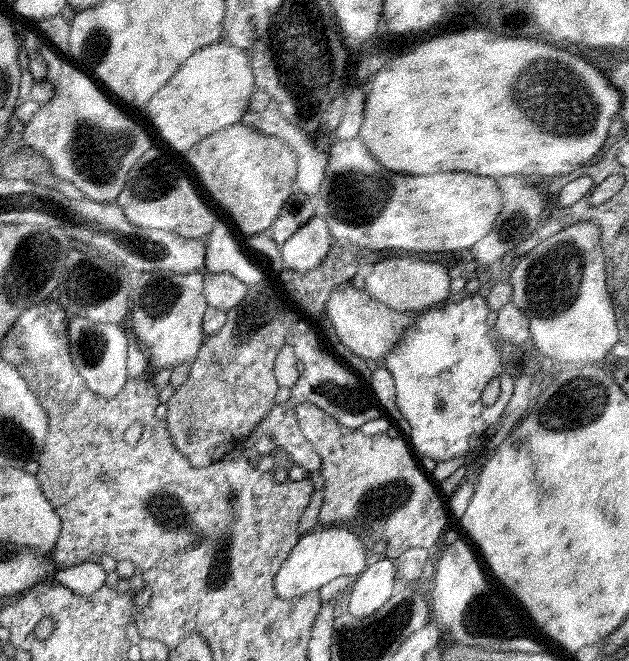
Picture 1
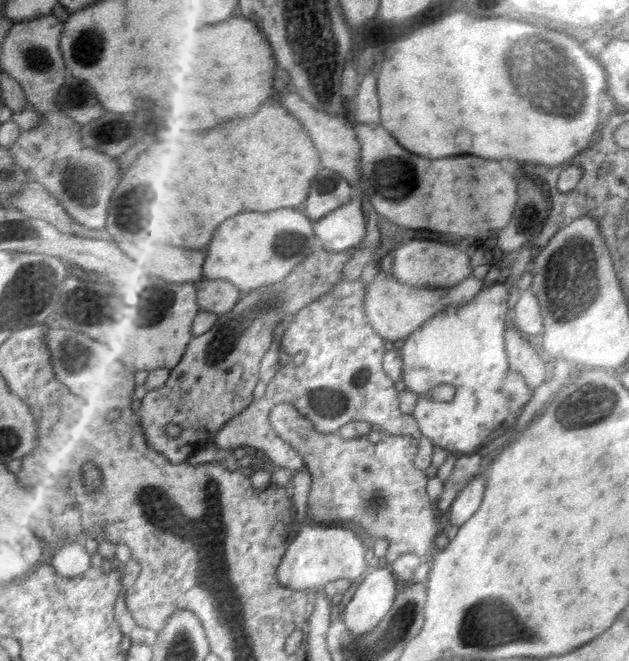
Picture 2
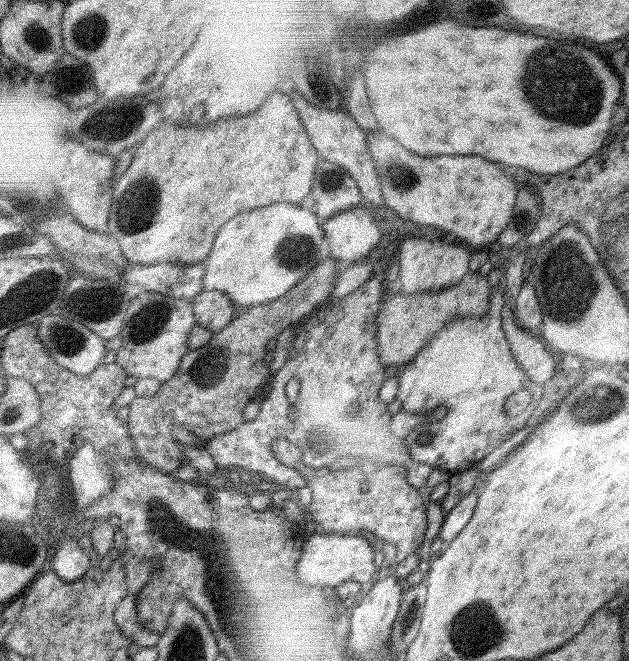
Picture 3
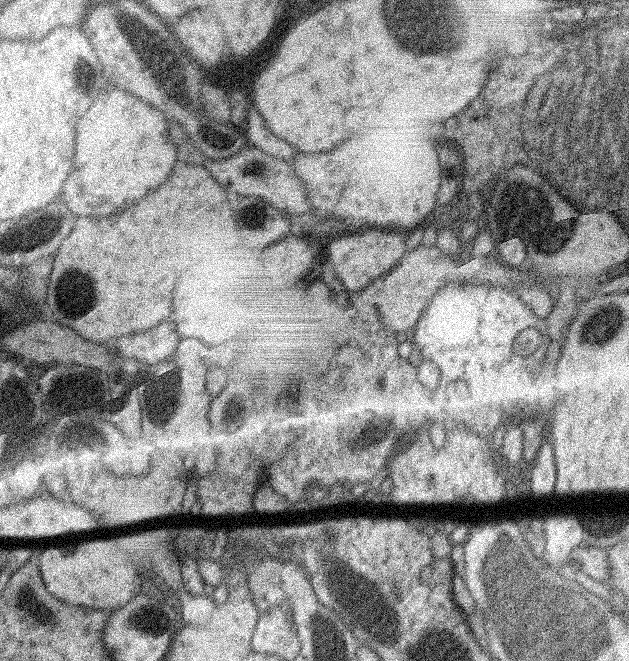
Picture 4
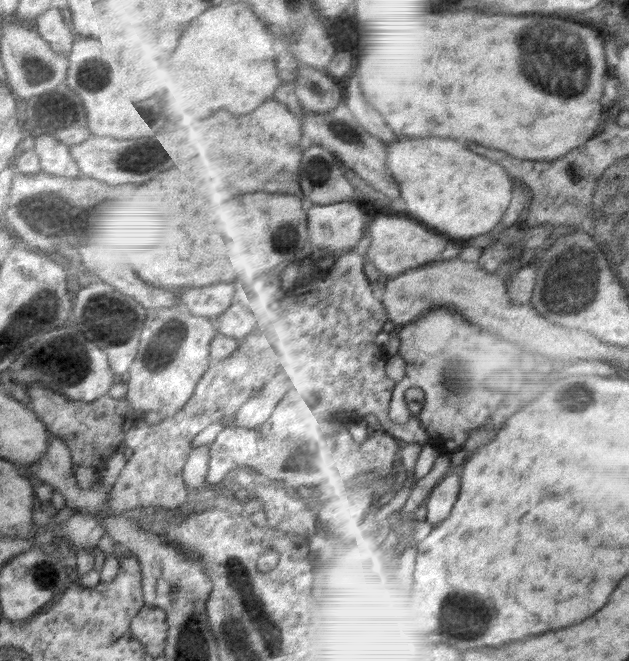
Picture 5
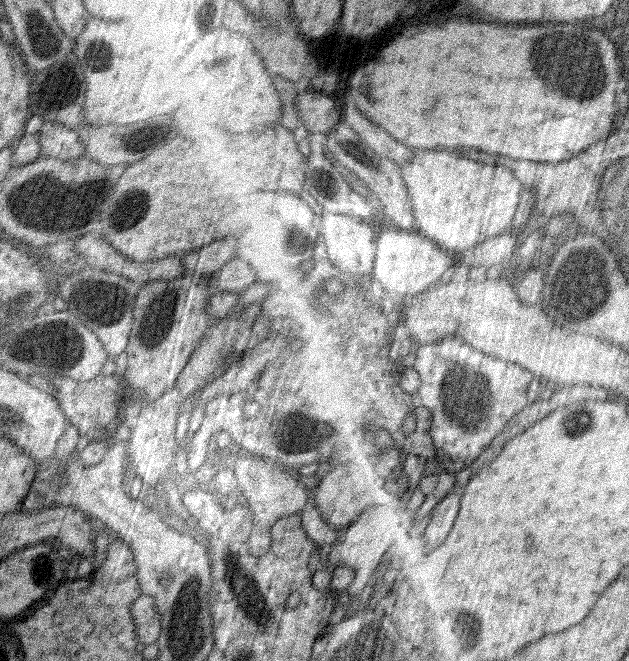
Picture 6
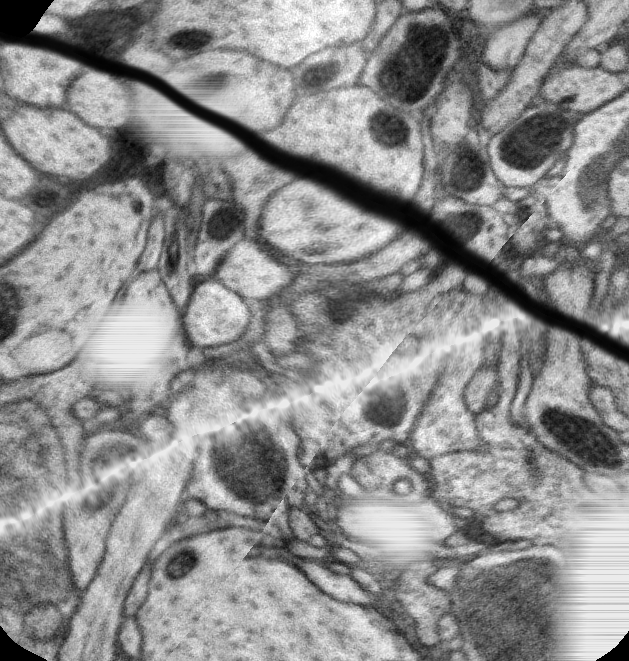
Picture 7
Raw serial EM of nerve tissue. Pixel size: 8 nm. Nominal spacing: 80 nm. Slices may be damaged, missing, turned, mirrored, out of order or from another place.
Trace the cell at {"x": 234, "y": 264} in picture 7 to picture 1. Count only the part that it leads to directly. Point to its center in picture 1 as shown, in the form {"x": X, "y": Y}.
{"x": 311, "y": 245}

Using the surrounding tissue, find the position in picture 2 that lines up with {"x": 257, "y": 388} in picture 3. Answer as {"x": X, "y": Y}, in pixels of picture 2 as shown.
{"x": 264, "y": 361}

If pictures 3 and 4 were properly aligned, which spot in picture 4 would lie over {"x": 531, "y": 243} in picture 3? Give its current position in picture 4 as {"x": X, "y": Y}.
{"x": 467, "y": 191}

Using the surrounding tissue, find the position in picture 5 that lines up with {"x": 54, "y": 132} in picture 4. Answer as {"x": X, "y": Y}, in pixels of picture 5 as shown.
{"x": 162, "y": 20}

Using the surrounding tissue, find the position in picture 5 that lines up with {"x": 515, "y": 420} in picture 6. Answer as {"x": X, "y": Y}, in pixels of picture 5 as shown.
{"x": 511, "y": 399}

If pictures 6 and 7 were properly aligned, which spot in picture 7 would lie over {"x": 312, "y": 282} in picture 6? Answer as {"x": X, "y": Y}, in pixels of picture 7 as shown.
{"x": 335, "y": 284}

